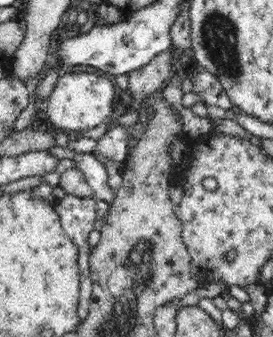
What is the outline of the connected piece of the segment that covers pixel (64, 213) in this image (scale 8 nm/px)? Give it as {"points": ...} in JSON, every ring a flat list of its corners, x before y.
{"points":[[67,194,64,199,54,203,55,211,59,214,61,225,65,233,78,247,78,262,80,266,80,299,78,315,81,319,89,314,92,299,91,266,89,256,92,247,89,245,89,233,93,231,93,223,97,217,97,202,95,197,80,198]]}

